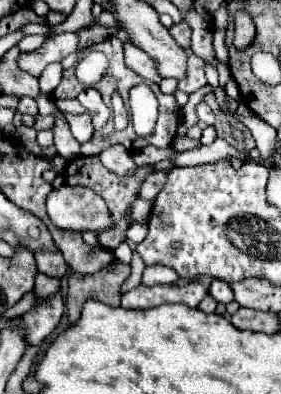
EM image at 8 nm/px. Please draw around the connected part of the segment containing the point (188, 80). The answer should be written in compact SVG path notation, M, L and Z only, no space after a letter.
M191 54L187 64L189 64L187 66L187 76L185 76L185 80L179 82L179 90L191 94L191 92L203 88L207 84L207 78L205 78L205 72L203 72L203 60L199 56Z

